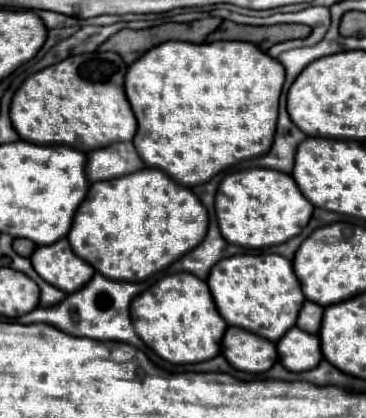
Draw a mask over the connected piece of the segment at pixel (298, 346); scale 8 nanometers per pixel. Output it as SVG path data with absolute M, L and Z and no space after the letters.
M291 328L279 342L277 352L281 364L291 372L303 372L315 368L321 360L321 340L315 334L303 332L301 328Z

